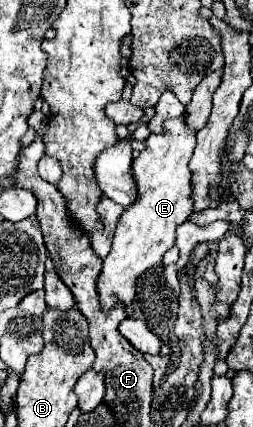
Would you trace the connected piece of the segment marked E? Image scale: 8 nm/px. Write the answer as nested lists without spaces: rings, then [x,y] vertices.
[[[184,117],[168,119],[164,123],[162,133],[150,135],[146,139],[146,151],[140,153],[132,161],[132,177],[136,181],[138,199],[130,207],[126,207],[122,211],[122,215],[118,219],[118,225],[116,225],[116,231],[114,231],[112,251],[104,259],[102,273],[100,273],[98,283],[96,283],[96,291],[98,291],[98,297],[100,297],[100,303],[102,303],[104,311],[114,309],[116,305],[124,305],[124,307],[130,305],[134,295],[136,295],[136,281],[138,281],[138,277],[148,267],[154,267],[156,263],[160,263],[164,253],[174,247],[174,243],[176,243],[176,227],[182,225],[190,217],[190,213],[192,213],[192,199],[188,197],[188,193],[192,193],[192,187],[190,187],[192,173],[188,169],[188,163],[190,163],[194,145],[196,145],[196,133],[192,129],[188,129]]]

